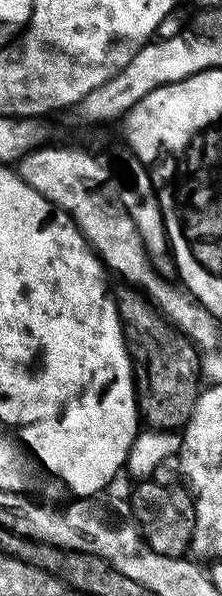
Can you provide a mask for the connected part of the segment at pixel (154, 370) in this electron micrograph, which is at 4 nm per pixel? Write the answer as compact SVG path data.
M123 291L127 292L118 293L117 303L119 316L123 320L123 335L127 337L127 349L131 352L131 362L135 366L135 390L142 423L148 429L182 429L193 414L193 406L201 391L200 353L182 332L164 323L160 313L146 299L134 296L131 293L134 291Z

